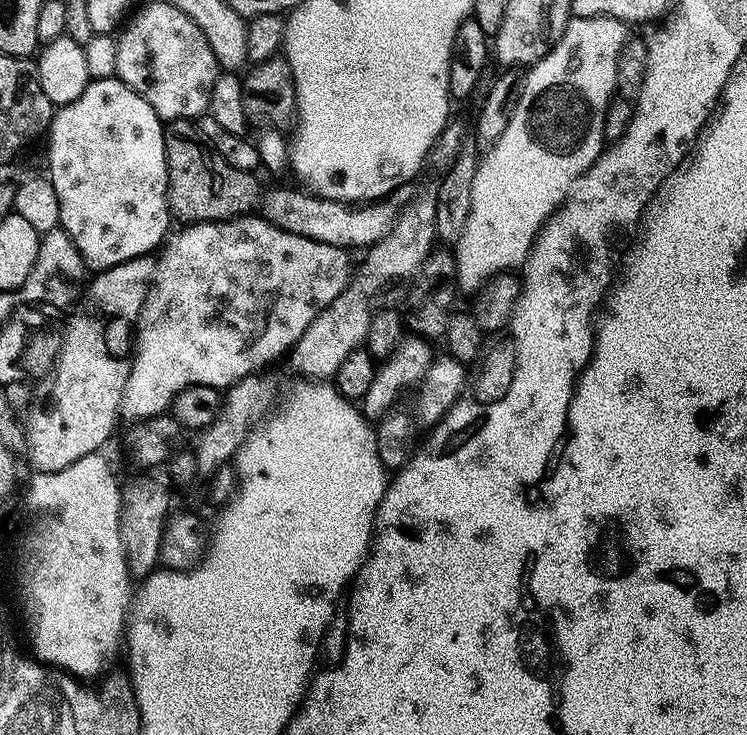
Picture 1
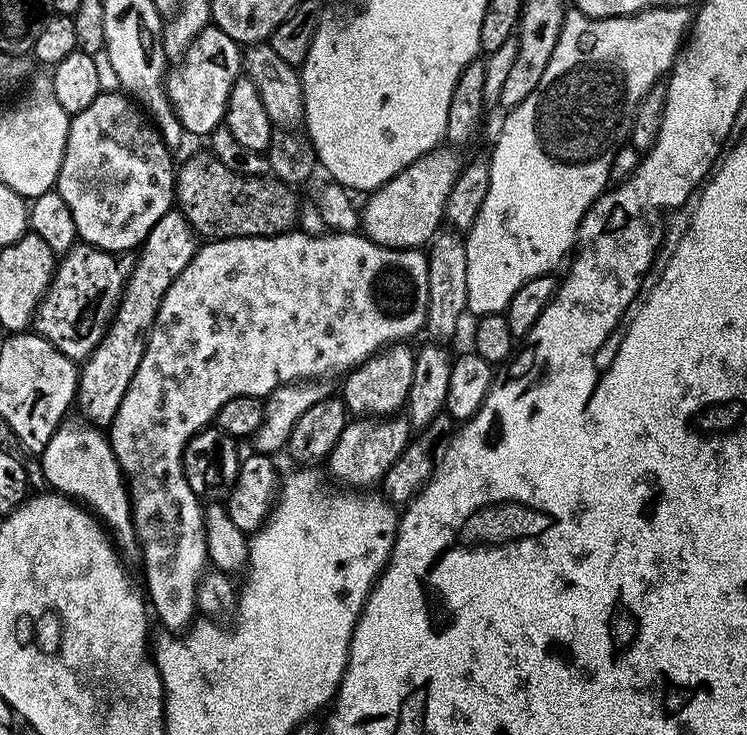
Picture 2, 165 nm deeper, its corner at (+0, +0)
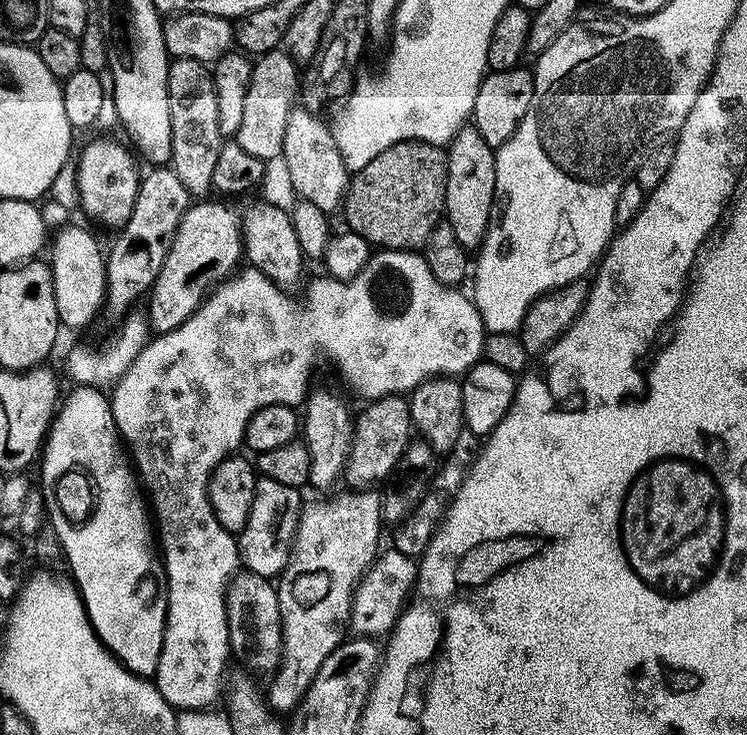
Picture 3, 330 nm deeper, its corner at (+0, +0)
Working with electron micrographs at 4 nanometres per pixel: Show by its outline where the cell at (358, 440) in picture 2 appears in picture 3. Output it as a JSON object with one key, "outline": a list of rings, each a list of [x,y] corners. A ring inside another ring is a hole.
{"outline":[[[347,491],[303,505],[288,565],[275,585],[281,611],[281,652],[279,667],[272,676],[276,677],[266,688],[266,699],[277,714],[296,711],[322,662],[345,639],[352,619],[352,596],[381,547],[381,493]]]}

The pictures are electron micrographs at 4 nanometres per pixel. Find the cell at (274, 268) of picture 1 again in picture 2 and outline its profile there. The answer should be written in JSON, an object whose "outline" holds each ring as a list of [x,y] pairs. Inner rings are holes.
{"outline":[[[299,230],[283,232],[277,236],[239,236],[238,238],[226,238],[225,240],[209,240],[201,243],[197,247],[194,258],[190,258],[190,262],[186,266],[186,270],[182,270],[182,274],[178,274],[178,278],[174,278],[174,282],[170,282],[170,290],[166,290],[166,298],[162,298],[162,306],[156,315],[156,321],[148,334],[148,343],[144,346],[142,354],[142,362],[138,362],[138,370],[134,370],[134,378],[130,382],[130,386],[126,390],[126,394],[122,398],[122,406],[118,406],[118,414],[114,414],[110,425],[110,439],[112,449],[120,463],[120,469],[124,471],[124,479],[128,485],[128,495],[132,501],[132,524],[136,527],[136,538],[138,541],[139,555],[144,555],[144,584],[146,589],[147,599],[150,601],[151,611],[165,624],[167,631],[172,634],[180,634],[185,631],[193,623],[194,617],[197,615],[198,609],[196,606],[196,591],[200,585],[200,579],[204,577],[206,569],[209,567],[210,561],[207,552],[207,532],[204,525],[204,508],[202,507],[201,497],[195,494],[190,488],[190,483],[184,477],[183,472],[183,452],[184,447],[190,442],[192,436],[198,435],[200,431],[209,427],[215,421],[218,410],[222,410],[222,406],[226,406],[226,402],[230,402],[230,398],[238,398],[239,396],[259,396],[266,398],[274,391],[275,388],[281,388],[283,384],[291,384],[293,382],[303,382],[305,380],[316,380],[317,378],[328,378],[324,376],[332,376],[335,372],[339,374],[347,373],[349,370],[362,363],[364,360],[370,359],[376,352],[382,348],[387,348],[389,344],[397,342],[411,341],[411,336],[416,336],[428,323],[428,258],[421,249],[418,248],[387,248],[381,244],[375,244],[373,240],[369,240],[363,234],[355,232],[338,232],[333,231],[331,234],[323,234],[321,236],[311,236]]]}

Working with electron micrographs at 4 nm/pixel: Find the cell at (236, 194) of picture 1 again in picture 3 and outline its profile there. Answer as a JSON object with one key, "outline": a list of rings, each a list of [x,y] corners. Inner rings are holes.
{"outline":[[[403,140],[387,147],[360,168],[349,181],[348,192],[342,205],[347,229],[364,238],[371,247],[417,251],[427,243],[430,233],[441,223],[445,202],[445,170],[447,153],[441,145],[421,140]]]}

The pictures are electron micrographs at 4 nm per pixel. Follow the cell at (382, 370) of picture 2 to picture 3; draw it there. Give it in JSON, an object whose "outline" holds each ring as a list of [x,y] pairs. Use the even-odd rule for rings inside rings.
{"outline":[[[403,395],[379,396],[363,406],[365,408],[361,410],[360,417],[355,417],[352,426],[352,445],[342,473],[343,479],[348,479],[352,483],[349,485],[356,490],[368,490],[376,483],[387,481],[414,436],[412,412]]]}

